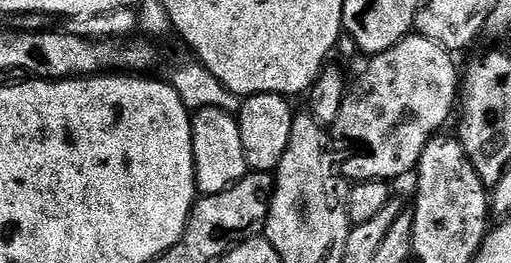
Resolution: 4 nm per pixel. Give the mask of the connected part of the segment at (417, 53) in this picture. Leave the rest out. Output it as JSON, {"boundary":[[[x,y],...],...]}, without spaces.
{"boundary":[[[415,32],[368,61],[371,63],[364,68],[363,75],[355,83],[350,83],[340,112],[337,113],[336,122],[329,130],[330,141],[341,159],[337,169],[344,179],[352,183],[392,180],[391,178],[399,178],[402,174],[410,175],[418,167],[425,144],[446,127],[443,125],[450,118],[452,121],[453,111],[457,106],[461,74],[460,71],[455,71],[455,62],[451,58],[454,58],[452,51],[447,50],[441,43],[435,43]]]}

